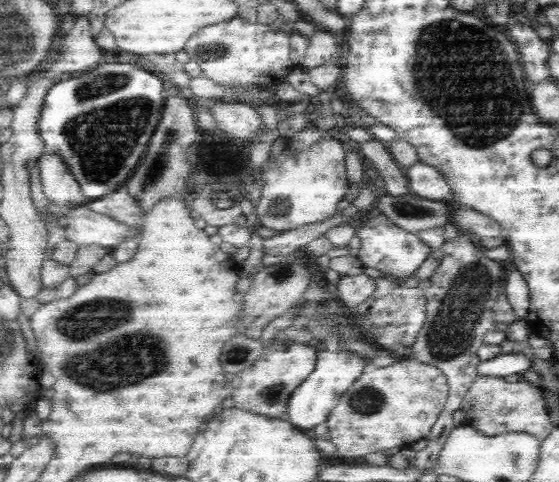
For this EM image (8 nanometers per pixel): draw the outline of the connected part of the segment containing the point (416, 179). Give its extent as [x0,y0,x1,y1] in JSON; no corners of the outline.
[405,162,453,202]

